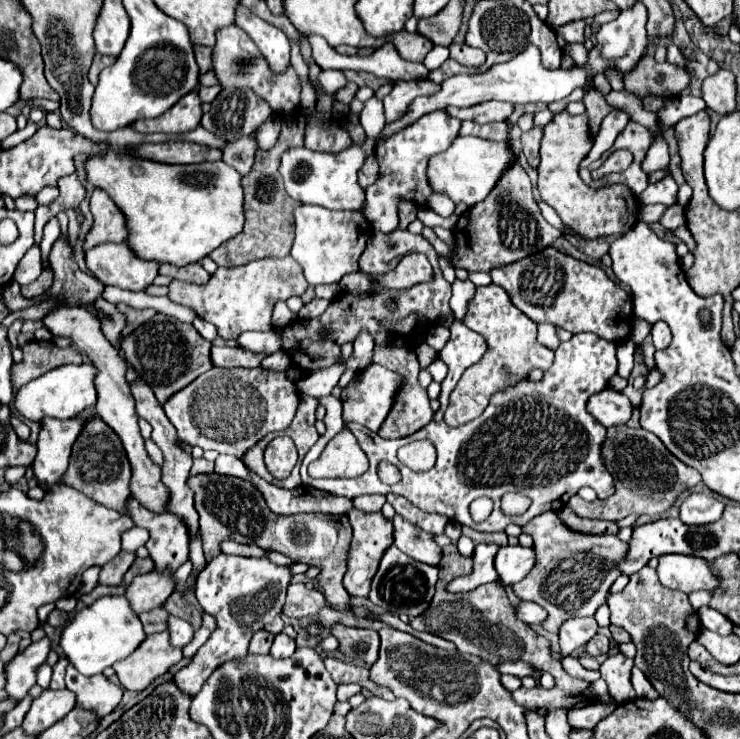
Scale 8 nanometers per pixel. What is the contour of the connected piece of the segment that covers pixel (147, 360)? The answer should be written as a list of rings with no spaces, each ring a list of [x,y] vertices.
[[[175,320],[173,326],[153,326],[153,324],[139,326],[135,332],[131,332],[131,336],[123,338],[121,344],[125,360],[153,388],[159,404],[165,404],[175,392],[191,384],[199,374],[213,368],[209,348],[211,342],[201,338],[193,326],[183,324],[179,320]]]

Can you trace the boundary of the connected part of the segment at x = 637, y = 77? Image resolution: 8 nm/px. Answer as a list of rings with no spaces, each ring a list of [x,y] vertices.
[[[649,44],[643,60],[635,66],[635,70],[631,70],[633,76],[625,76],[625,90],[635,94],[639,100],[653,94],[677,96],[683,90],[687,90],[693,74],[677,64],[655,62],[653,50],[655,46]]]

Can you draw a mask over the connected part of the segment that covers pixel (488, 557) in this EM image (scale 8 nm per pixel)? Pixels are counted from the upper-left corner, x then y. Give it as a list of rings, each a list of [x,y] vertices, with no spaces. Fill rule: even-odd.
[[[477,544],[473,552],[473,570],[467,576],[459,576],[447,584],[447,592],[469,592],[481,584],[487,582],[497,582],[499,578],[495,576],[493,568],[493,558],[499,546],[495,544]],[[453,584],[461,584],[461,588],[453,588]]]

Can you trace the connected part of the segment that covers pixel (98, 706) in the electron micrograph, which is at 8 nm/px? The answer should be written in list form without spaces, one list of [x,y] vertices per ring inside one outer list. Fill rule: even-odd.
[[[71,666],[67,668],[65,684],[67,684],[67,690],[71,690],[75,694],[79,708],[91,710],[91,712],[95,712],[95,716],[101,716],[101,718],[105,718],[109,712],[113,712],[123,696],[123,690],[119,686],[107,682],[103,674],[87,678],[87,676],[75,672],[75,668],[71,668]]]

